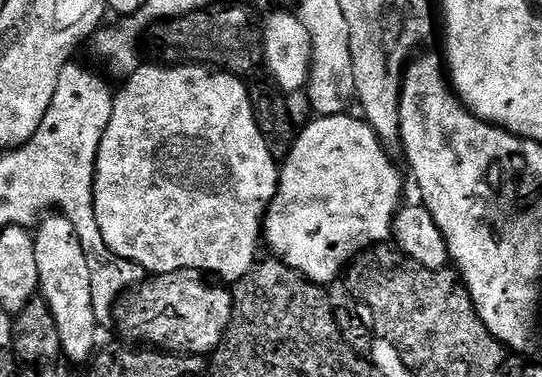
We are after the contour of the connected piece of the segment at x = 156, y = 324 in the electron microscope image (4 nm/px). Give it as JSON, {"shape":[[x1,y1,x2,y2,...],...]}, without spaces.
{"shape":[[179,270,178,272,170,272,169,274,157,274,155,276,149,277,147,279,149,282,141,281,139,285,135,287,134,293,136,295,133,296,132,299,129,300,128,303,125,301,123,303,124,311,119,311,118,314,118,322,120,318,120,330,125,334,127,341,132,344,143,344,148,348,155,348,158,350,169,350,171,354,198,354,201,356,211,355,213,350,218,348,218,344,222,340,222,336,226,332,226,328,230,324,230,320,232,319,232,292,231,289,225,288,223,285,215,284,216,286,211,286,208,281,202,277,201,271,199,270]]}

